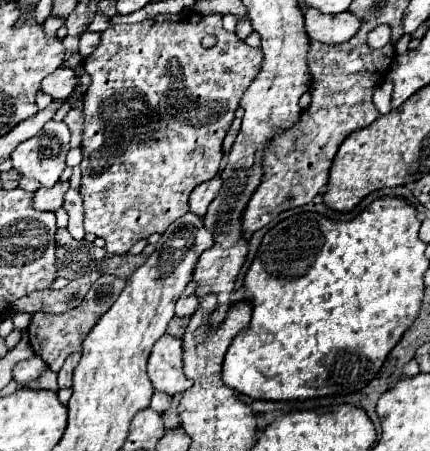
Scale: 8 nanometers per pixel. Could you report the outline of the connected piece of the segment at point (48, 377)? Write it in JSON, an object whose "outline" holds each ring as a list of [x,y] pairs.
{"outline":[[[46,370],[40,378],[36,378],[34,382],[30,382],[30,384],[26,384],[26,388],[44,388],[44,390],[58,390],[58,382],[56,382],[56,372],[52,372],[52,370]]]}

